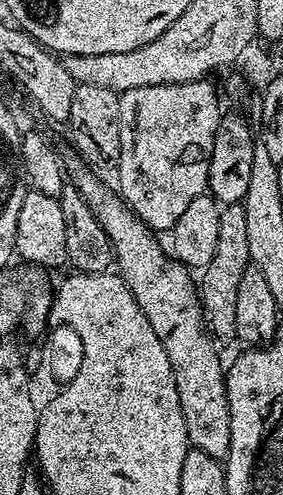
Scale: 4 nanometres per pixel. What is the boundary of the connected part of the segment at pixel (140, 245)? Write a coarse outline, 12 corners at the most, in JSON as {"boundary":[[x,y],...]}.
{"boundary":[[79,155],[71,186],[170,357],[189,444],[230,449],[226,367],[189,268]]}

